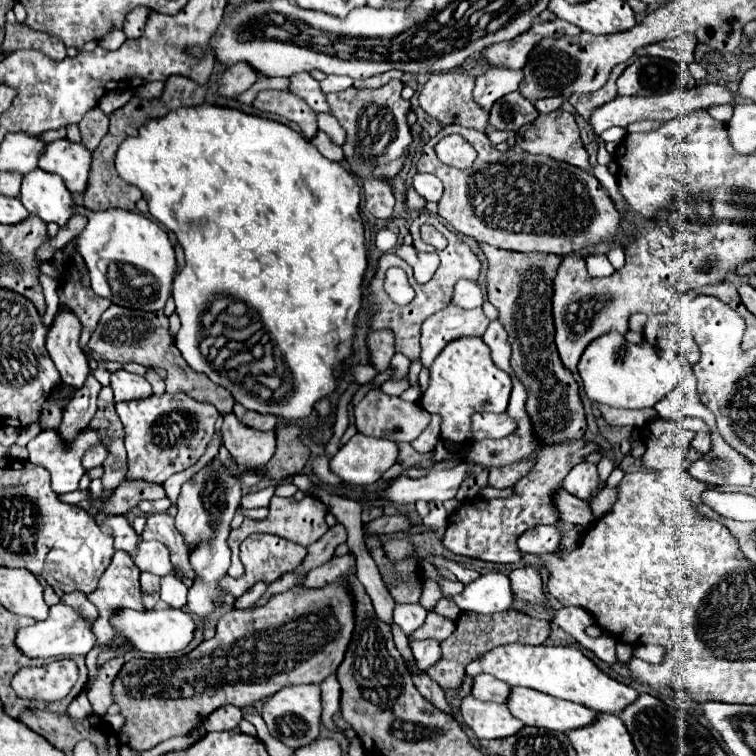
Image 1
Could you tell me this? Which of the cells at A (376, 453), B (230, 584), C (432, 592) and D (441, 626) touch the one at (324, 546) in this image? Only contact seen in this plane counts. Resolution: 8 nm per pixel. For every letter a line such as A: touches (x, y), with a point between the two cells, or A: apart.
A: apart
B: touches (300, 562)
C: apart
D: apart

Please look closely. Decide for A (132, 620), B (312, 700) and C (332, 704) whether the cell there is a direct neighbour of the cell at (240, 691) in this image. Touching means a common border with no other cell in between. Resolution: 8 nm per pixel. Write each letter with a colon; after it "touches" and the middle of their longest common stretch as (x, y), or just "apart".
A: touches (170, 655)
B: touches (291, 686)
C: touches (327, 677)

